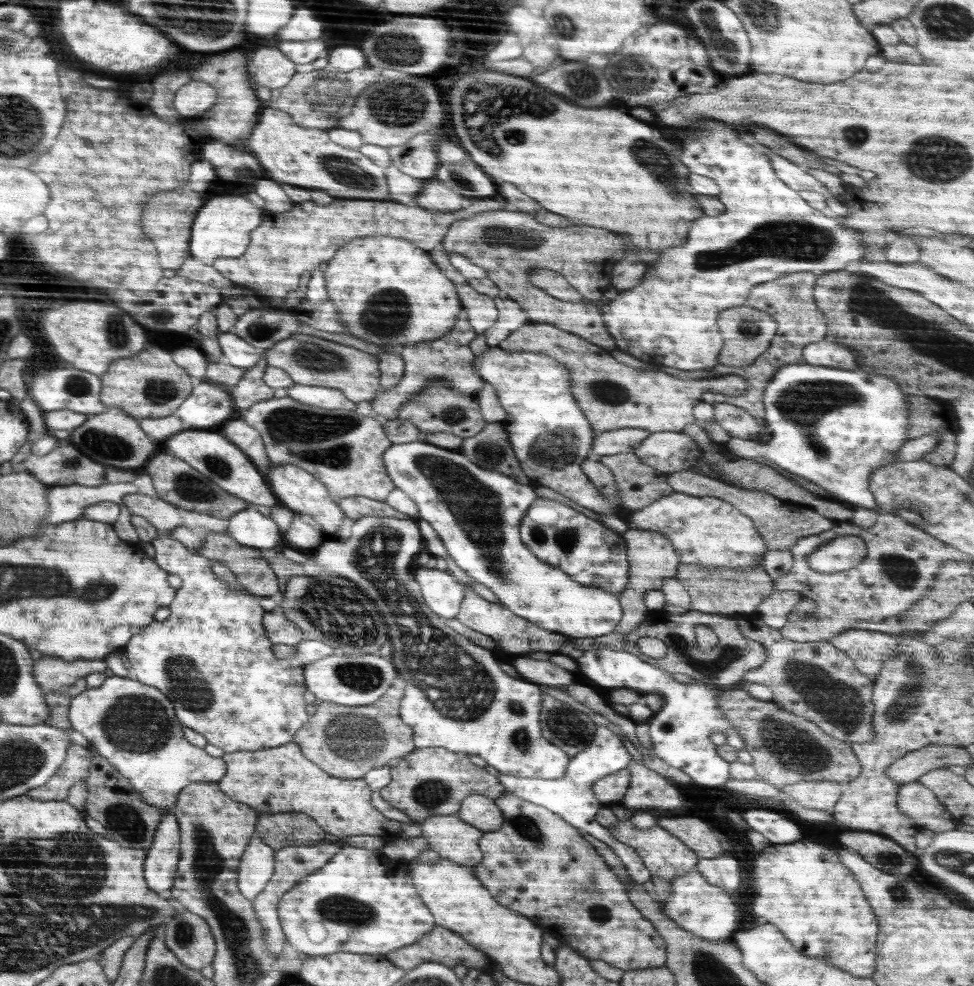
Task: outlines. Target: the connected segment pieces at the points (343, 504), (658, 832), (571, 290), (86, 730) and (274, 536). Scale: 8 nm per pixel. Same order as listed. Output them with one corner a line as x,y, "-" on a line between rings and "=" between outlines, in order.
355,496
337,499
341,512
350,520
358,520
363,516
381,516
382,518
406,518
403,512
392,508
386,501
377,501
366,497
=
618,820
614,827
606,829
622,844
632,846
637,851
638,856
640,856
650,875
654,877
660,877
672,882
676,877
684,876
690,870
694,870
700,860
691,848
688,848
678,838
674,838
670,832
666,832
666,830
663,830
658,825
642,831
642,829
636,829
632,825
631,820
=
535,268
529,272
529,279
533,285
540,287
550,296
564,302
582,302
583,296
574,287
567,285
561,274
547,268
=
116,675
107,679
98,688
86,689
73,699
70,706
71,728
87,737
89,745
98,750
116,770
125,776
146,804
158,808
162,814
173,812
178,792
190,783
216,783
226,774
222,757
212,757
203,748
190,744
183,735
183,724
175,715
174,705
163,692
143,681
=
255,508
233,514
228,521
227,532
238,544
274,552
280,548
284,533
270,516
264,516

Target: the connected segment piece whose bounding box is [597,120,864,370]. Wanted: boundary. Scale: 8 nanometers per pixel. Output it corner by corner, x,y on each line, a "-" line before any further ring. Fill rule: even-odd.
701,120
692,132
680,136
680,148
680,162
688,166
690,172
712,178
718,184
718,200
724,204
726,210
716,218
702,216
694,220
684,244
660,250
658,262
646,266
646,272
636,286
624,292
617,290
614,299
610,299
607,305
598,305
597,308
606,322
610,336
616,342
616,348
620,348
622,352
628,352
634,358
656,367
704,370
718,364
718,352
724,346
720,330
716,326
718,314
726,308
744,304
752,287
793,272
821,275
850,269
853,266
846,264
862,260
864,248
860,246
861,234
854,234
853,228
843,224
843,217
831,216
827,212
810,208
796,190
788,188
776,178
768,156
756,152
754,146
746,144
730,126
718,124
718,120

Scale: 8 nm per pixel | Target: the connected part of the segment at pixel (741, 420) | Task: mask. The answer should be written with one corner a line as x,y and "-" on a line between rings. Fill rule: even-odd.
718,402
714,405
714,421
726,432
744,440
758,440
762,420
733,404

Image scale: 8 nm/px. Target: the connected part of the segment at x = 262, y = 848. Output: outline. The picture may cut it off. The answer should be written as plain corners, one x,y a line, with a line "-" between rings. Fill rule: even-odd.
253,836
246,845
238,866
238,886
248,899
254,900
264,890
274,871
275,850

